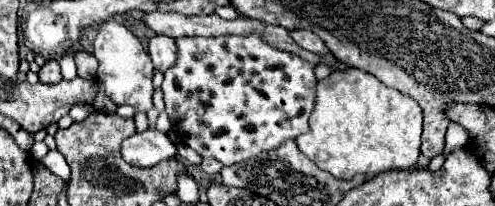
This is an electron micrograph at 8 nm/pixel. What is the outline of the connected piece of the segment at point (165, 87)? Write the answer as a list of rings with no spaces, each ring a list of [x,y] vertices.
[[[211,36],[181,38],[177,44],[177,62],[165,72],[161,84],[165,110],[183,144],[203,158],[215,158],[233,166],[247,158],[279,148],[285,140],[295,140],[309,130],[309,116],[315,104],[315,66],[301,56],[269,48],[259,36]]]

